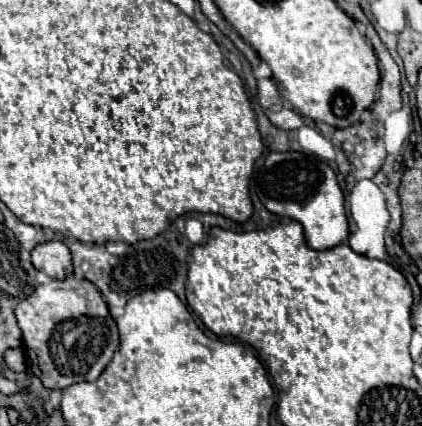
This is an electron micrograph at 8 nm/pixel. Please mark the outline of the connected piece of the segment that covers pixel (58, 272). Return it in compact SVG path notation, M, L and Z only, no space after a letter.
M62 241L40 243L32 251L32 265L52 279L66 279L72 273L70 249Z

